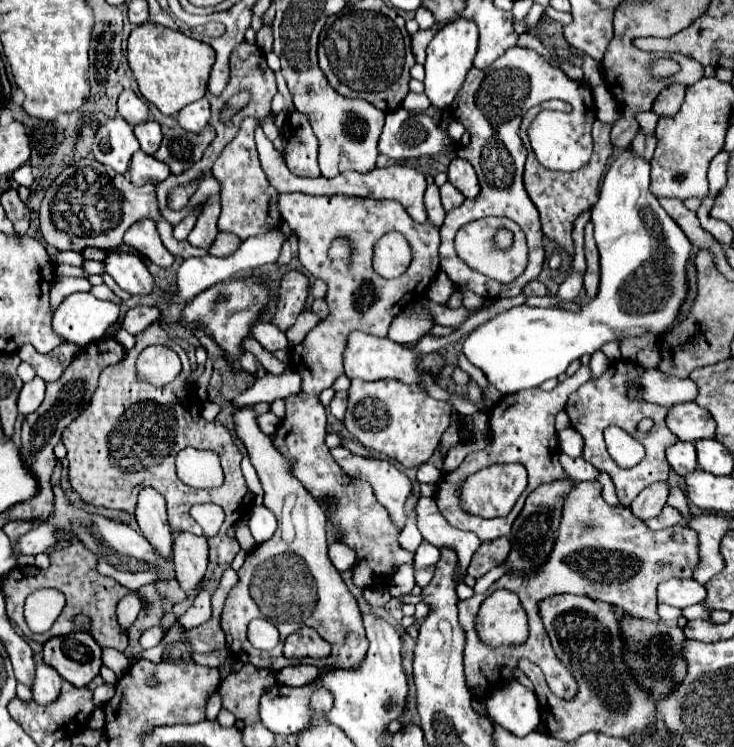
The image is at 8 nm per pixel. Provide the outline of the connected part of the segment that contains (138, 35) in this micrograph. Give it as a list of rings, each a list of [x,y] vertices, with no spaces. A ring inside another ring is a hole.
[[[152,21],[134,27],[128,37],[128,65],[138,81],[138,89],[164,115],[176,115],[184,105],[206,95],[212,59],[214,51],[208,43],[190,39]]]

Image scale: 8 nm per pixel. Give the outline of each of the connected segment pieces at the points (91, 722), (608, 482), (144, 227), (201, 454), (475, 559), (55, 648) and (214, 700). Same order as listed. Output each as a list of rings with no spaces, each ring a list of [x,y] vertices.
[[[98,707],[98,709],[90,715],[90,719],[88,719],[86,727],[88,727],[88,729],[98,729],[98,731],[102,731],[102,729],[104,729],[104,719],[106,719],[104,709],[102,709],[102,707]]]
[[[600,473],[598,481],[600,481],[600,485],[602,485],[602,497],[604,497],[604,501],[606,501],[608,505],[612,505],[612,507],[618,507],[620,501],[618,501],[618,497],[616,497],[616,489],[614,489],[614,485],[612,485],[612,479],[610,479],[606,473]]]
[[[152,219],[136,221],[124,235],[124,245],[128,245],[132,251],[140,253],[142,257],[150,259],[152,263],[160,267],[170,267],[174,263],[168,249],[162,245],[160,235],[156,231],[156,223]]]
[[[182,449],[176,457],[178,477],[190,487],[220,487],[224,483],[224,471],[220,457],[214,451]]]
[[[500,537],[500,539],[492,539],[482,543],[476,553],[472,555],[472,561],[468,565],[468,575],[472,575],[474,579],[482,577],[484,573],[488,573],[490,569],[494,569],[496,565],[504,563],[508,559],[510,553],[510,539],[508,537]]]
[[[68,633],[68,635],[60,635],[60,637],[52,637],[46,643],[42,643],[42,661],[48,663],[50,667],[54,667],[58,671],[58,675],[72,683],[74,687],[86,687],[100,671],[102,667],[102,649],[98,647],[96,641],[92,641],[92,637],[88,633]]]
[[[214,693],[206,705],[206,719],[214,720],[222,708],[220,693]]]

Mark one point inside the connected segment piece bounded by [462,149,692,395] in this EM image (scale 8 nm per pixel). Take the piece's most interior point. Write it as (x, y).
(643, 253)

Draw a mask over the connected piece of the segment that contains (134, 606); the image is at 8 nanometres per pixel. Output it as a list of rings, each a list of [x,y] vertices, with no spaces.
[[[128,593],[126,597],[122,597],[120,603],[118,603],[118,611],[116,611],[120,627],[128,629],[134,623],[134,619],[138,617],[140,609],[142,609],[142,601],[136,593]]]

